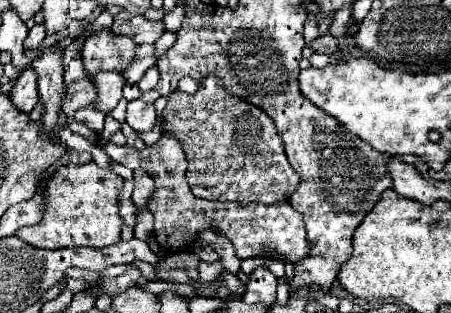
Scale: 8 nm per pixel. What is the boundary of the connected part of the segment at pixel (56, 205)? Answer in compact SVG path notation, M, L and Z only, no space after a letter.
M89 161L83 165L61 165L51 175L45 191L47 207L37 225L19 229L17 237L33 247L107 247L119 241L123 219L119 215L119 193L125 179L109 169L101 169Z

